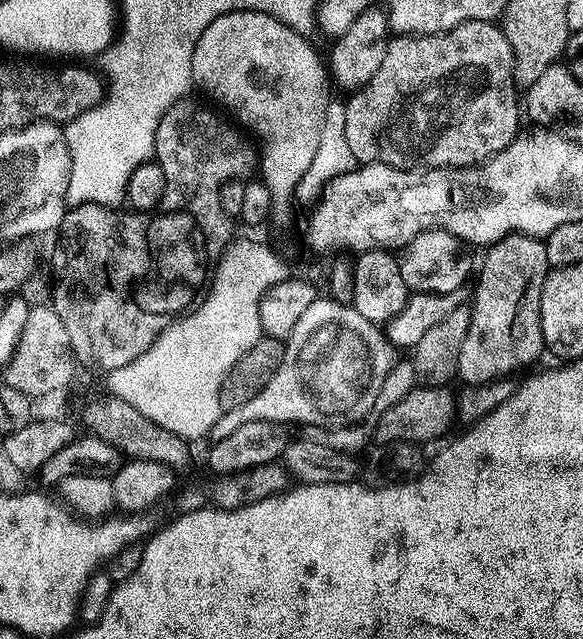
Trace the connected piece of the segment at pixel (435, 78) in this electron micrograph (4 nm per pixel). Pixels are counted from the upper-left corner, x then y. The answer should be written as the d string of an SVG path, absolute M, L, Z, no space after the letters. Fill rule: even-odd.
M469 20L447 32L437 32L434 36L395 35L386 45L384 62L380 62L376 74L372 74L372 78L368 78L366 85L353 93L345 101L345 105L344 134L348 137L348 147L359 165L387 164L393 168L425 170L427 168L473 168L476 164L485 164L487 158L511 144L520 131L520 125L518 125L520 92L514 82L512 46L508 46L508 38L502 33L501 27L489 20Z

